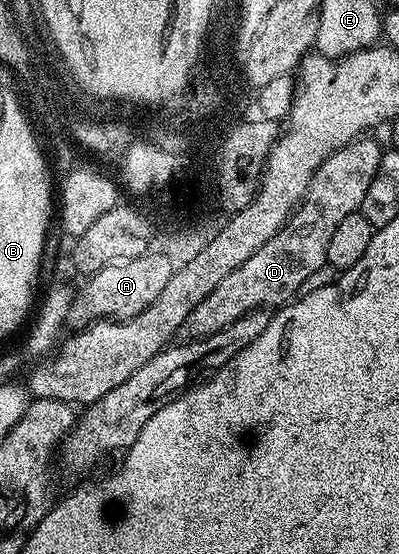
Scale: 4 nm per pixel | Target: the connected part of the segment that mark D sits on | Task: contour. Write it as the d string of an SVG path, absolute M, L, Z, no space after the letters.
M361 136L355 142L347 142L345 146L336 149L314 172L308 191L304 194L304 201L289 216L288 222L270 240L266 240L266 244L262 244L262 248L258 248L258 252L254 252L250 260L238 264L238 268L234 268L234 272L230 272L230 276L226 276L226 280L222 280L222 284L218 284L218 288L214 288L214 292L210 292L210 296L206 296L206 300L202 300L202 304L198 304L194 312L190 312L186 323L186 330L192 333L189 335L193 339L204 338L234 324L234 320L246 316L251 310L280 308L289 300L295 299L300 294L302 280L306 280L310 272L318 272L318 268L327 263L330 236L334 236L334 228L342 224L344 217L357 213L362 200L366 200L366 192L378 172L378 164L383 155L382 146L372 136Z

